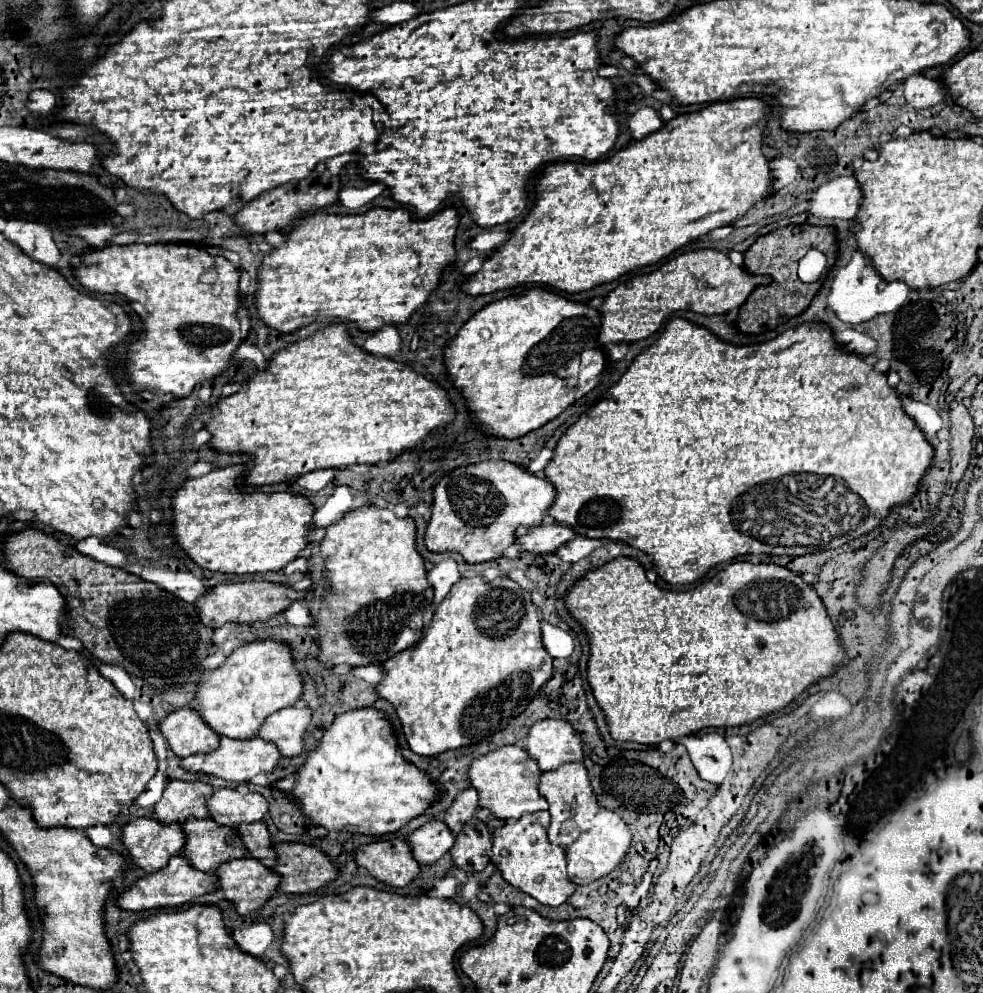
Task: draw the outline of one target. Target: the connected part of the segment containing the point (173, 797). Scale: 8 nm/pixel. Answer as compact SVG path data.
M170 781L164 789L162 799L154 805L154 819L162 825L170 825L170 823L184 823L188 817L196 817L196 819L204 819L208 817L208 809L204 809L204 801L214 793L214 787L206 785L206 783L188 783L188 781Z

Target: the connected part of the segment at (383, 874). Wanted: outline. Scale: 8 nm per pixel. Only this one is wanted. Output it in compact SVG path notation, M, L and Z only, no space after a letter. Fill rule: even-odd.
M402 839L374 841L360 845L352 857L358 867L364 867L374 879L390 887L404 887L420 873L420 865L410 855L408 843Z

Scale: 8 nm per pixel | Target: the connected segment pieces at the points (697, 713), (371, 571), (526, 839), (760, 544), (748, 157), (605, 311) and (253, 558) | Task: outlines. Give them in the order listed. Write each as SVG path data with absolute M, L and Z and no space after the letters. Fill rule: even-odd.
M616 557L608 561L606 565L600 565L592 569L586 577L578 579L566 593L564 605L568 613L584 627L588 641L590 641L590 659L588 659L588 683L592 687L594 699L598 707L604 711L610 735L618 741L634 741L644 745L658 745L664 739L678 739L690 733L696 733L704 727L730 727L730 725L744 725L752 723L758 717L764 717L766 713L784 709L790 701L794 701L812 681L818 681L820 677L830 675L838 665L846 663L844 649L840 645L838 633L834 629L834 623L830 621L828 613L824 611L824 603L808 585L800 579L798 573L788 571L786 567L778 567L772 563L760 563L752 565L746 561L736 561L720 569L712 579L702 581L696 585L696 589L670 593L658 589L654 583L646 579L646 571L628 557Z
M364 505L348 511L338 523L326 527L318 553L308 557L308 575L312 577L312 597L308 609L314 619L316 643L320 647L318 661L322 665L378 665L388 657L394 657L408 645L414 645L424 633L424 615L434 609L434 593L426 579L424 559L414 545L416 525L410 517L398 519L386 507ZM318 569L322 573L324 595L318 601Z
M528 813L520 821L508 821L492 833L492 863L502 873L504 881L512 887L520 889L522 893L534 897L542 905L558 907L562 905L572 893L574 885L570 885L568 877L564 877L566 859L564 849L550 843L546 837L546 829L550 825L550 813Z
M670 319L660 337L640 355L636 355L626 373L614 387L608 389L606 397L600 399L600 403L602 409L600 405L596 413L592 407L586 409L556 443L554 455L544 469L546 479L552 481L556 489L556 499L554 505L550 505L548 515L554 517L556 523L568 525L572 531L576 531L576 535L622 541L630 547L638 547L652 557L658 577L670 585L694 583L714 565L736 559L738 555L766 553L796 557L822 549L842 547L846 541L870 533L894 505L900 505L900 501L914 497L926 469L932 463L932 445L926 441L922 431L916 429L914 421L904 413L900 395L896 389L888 387L886 375L876 373L864 357L840 351L832 339L832 331L822 331L822 323L802 323L794 329L784 331L772 341L734 347L714 337L708 329L692 325L686 319Z
M746 97L746 99L732 99L732 101L718 101L708 105L702 111L696 113L684 113L674 117L672 121L668 121L660 131L640 139L640 141L632 141L628 147L620 149L618 153L614 153L608 159L602 161L594 161L594 163L574 163L574 161L562 161L562 163L552 163L546 165L538 175L536 175L536 203L534 207L528 211L528 215L524 217L524 221L510 231L510 239L506 243L502 243L498 249L494 249L480 271L476 271L474 275L468 277L468 281L462 283L462 291L468 295L488 295L494 293L498 289L510 289L514 285L522 285L522 283L542 283L548 287L554 287L558 291L566 291L566 293L580 293L580 291L588 291L596 285L602 283L610 283L614 279L618 279L620 275L626 275L630 271L636 271L640 267L646 265L654 265L660 259L668 257L672 251L680 249L682 245L710 233L716 227L724 227L728 223L732 223L736 217L742 217L750 207L754 207L756 203L760 203L762 199L766 199L768 195L768 187L770 187L770 167L768 167L768 159L762 155L760 147L762 147L762 129L766 123L766 115L768 115L770 107L754 97Z
M698 249L690 253L682 253L656 271L648 275L632 277L630 281L620 283L608 297L604 299L600 311L602 325L598 333L598 343L632 343L654 335L664 319L676 311L694 311L700 315L722 315L724 311L738 309L748 293L760 285L770 281L762 281L762 276L744 273L744 267L732 265L724 251L714 249Z
M232 465L184 481L172 495L172 535L176 537L176 543L186 551L186 555L202 569L228 575L280 571L306 547L306 533L310 531L308 523L312 521L314 509L304 497L296 497L290 493L266 495L242 491L238 485L238 477L242 475L242 471L244 467Z

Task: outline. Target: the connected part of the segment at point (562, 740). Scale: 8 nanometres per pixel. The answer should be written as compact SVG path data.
M544 719L544 721L536 721L534 725L530 725L524 749L538 763L540 771L558 769L562 763L570 763L570 761L582 761L580 735L574 733L572 725L562 719Z

